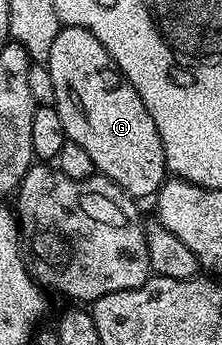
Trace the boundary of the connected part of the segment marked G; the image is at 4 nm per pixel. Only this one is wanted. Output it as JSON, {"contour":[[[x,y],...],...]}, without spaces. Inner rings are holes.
{"contour":[[[64,26],[55,35],[55,43],[51,43],[47,68],[51,75],[53,104],[59,111],[59,119],[63,119],[66,138],[79,143],[79,147],[83,147],[83,151],[91,155],[94,170],[100,176],[111,179],[116,185],[123,187],[123,191],[127,191],[130,197],[152,198],[167,180],[163,143],[159,139],[155,119],[151,119],[151,111],[147,111],[143,99],[139,99],[139,91],[131,87],[117,62],[111,59],[107,47],[103,47],[103,43],[99,43],[99,39],[95,39],[95,35],[91,35],[91,31],[83,27]]]}

